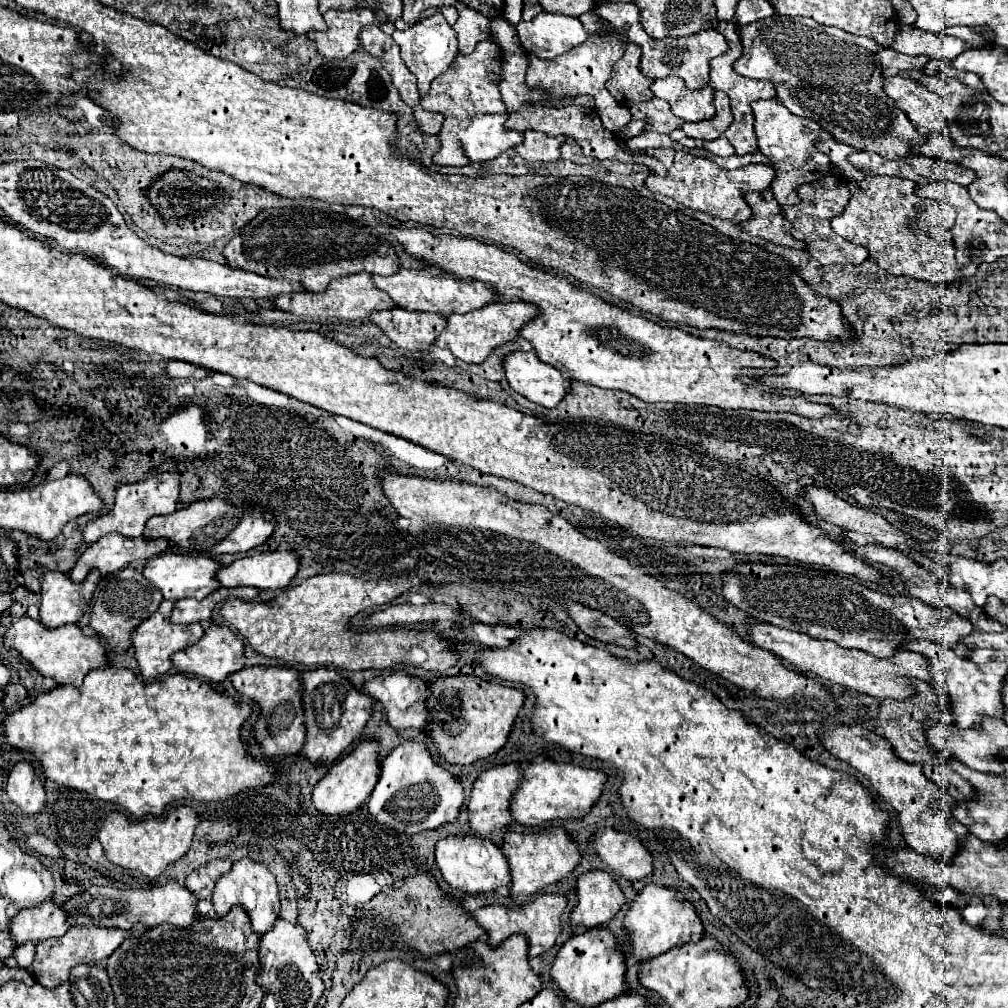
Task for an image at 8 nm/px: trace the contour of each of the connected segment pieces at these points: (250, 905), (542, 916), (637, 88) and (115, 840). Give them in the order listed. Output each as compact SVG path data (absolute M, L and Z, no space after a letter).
M242 858L242 860L238 860L234 864L234 868L228 874L224 874L216 882L212 903L218 916L226 915L233 906L242 906L248 912L250 920L252 920L254 932L266 934L274 926L274 922L278 918L278 912L280 912L278 884L276 884L272 872L264 864L248 860L248 858Z
M544 894L544 896L536 898L534 902L522 906L522 908L516 908L512 912L506 906L494 904L494 906L484 906L484 908L476 910L472 916L476 918L476 922L482 928L488 930L488 940L492 946L498 946L512 934L526 934L528 942L530 942L530 956L542 956L556 944L556 938L562 930L560 916L564 914L566 904L568 904L568 900L562 894Z
M624 38L624 42L626 42L626 52L624 52L624 56L612 66L612 76L610 76L610 80L606 82L606 88L610 90L610 94L612 94L620 104L632 106L632 104L646 102L646 100L652 100L652 98L654 98L654 94L652 94L652 90L650 90L650 84L652 84L654 80L648 78L648 76L644 76L644 74L640 72L640 68L638 68L640 46L628 42L626 38Z
M174 806L162 818L150 818L140 822L126 818L124 812L110 812L100 830L100 844L112 864L128 870L138 870L144 876L156 878L170 862L180 860L188 852L196 824L198 814L190 806Z

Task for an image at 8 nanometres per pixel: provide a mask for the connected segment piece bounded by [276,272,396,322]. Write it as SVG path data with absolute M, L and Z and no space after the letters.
M360 272L360 274L332 280L326 292L282 294L276 298L276 308L296 314L296 316L336 316L336 318L342 318L348 322L362 322L368 318L368 314L372 310L390 310L390 308L396 308L396 302L392 302L392 298L388 298L388 294L384 294L382 290L376 288L376 284L372 282L372 274Z

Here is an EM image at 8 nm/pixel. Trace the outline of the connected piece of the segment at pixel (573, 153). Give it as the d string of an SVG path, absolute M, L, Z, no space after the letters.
M566 138L563 146L560 149L561 158L565 160L570 160L576 164L588 164L588 158L582 153L581 147L579 146L578 142L574 140L574 138Z

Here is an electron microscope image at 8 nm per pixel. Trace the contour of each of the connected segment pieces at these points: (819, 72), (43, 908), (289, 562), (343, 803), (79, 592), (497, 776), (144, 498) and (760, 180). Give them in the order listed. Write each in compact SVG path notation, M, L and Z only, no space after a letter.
M776 14L748 26L738 26L738 32L742 36L744 54L734 62L734 70L746 78L770 80L776 88L776 100L782 106L786 106L796 116L812 118L824 130L828 130L836 142L848 144L856 150L876 152L888 160L906 158L912 154L912 146L924 142L924 136L918 134L908 116L898 106L888 104L892 102L892 98L888 98L882 90L884 80L880 58L876 58L882 46L872 38L856 36L834 26L822 26L816 24L812 18L784 18Z
M44 900L38 906L24 908L18 912L18 916L12 918L10 934L12 938L22 942L40 942L46 938L64 936L68 932L68 912L62 904L56 904L54 900Z
M258 552L244 556L218 574L222 586L254 586L260 590L286 588L300 568L296 552Z
M364 740L360 742L350 754L346 754L342 760L338 760L328 774L314 786L312 790L312 802L320 812L340 816L354 812L360 808L368 794L372 794L372 786L376 786L376 778L380 778L380 744L376 740Z
M92 570L84 582L70 582L68 574L48 572L42 576L42 606L40 620L48 628L58 628L64 624L76 624L92 598L96 584L100 580L100 572Z
M502 764L502 766L494 766L490 770L484 770L478 780L474 782L472 788L472 796L470 796L470 806L468 806L468 816L470 816L470 830L472 834L480 836L480 838L488 838L494 844L502 844L502 836L506 832L506 828L512 822L512 814L510 814L510 800L512 794L518 790L522 782L522 770L516 764Z
M162 472L162 474L152 476L148 480L140 480L140 482L134 482L134 484L124 484L116 494L114 508L108 514L98 516L92 522L88 522L88 526L84 528L84 540L88 544L92 544L92 542L100 540L104 534L110 534L110 532L120 532L128 538L142 536L144 524L152 516L172 514L178 508L178 502L180 502L178 498L180 498L180 476L172 474L172 472Z
M676 152L674 156L674 164L672 168L666 172L666 176L658 176L658 174L650 174L646 178L646 186L652 192L660 192L666 194L682 204L686 204L688 208L698 208L704 212L710 212L718 218L730 220L730 222L746 222L752 216L750 206L744 200L744 192L762 192L766 190L774 180L774 172L770 166L762 166L762 164L748 164L736 170L724 170L722 166L716 166L716 162L702 158L702 156L694 156L690 152Z

